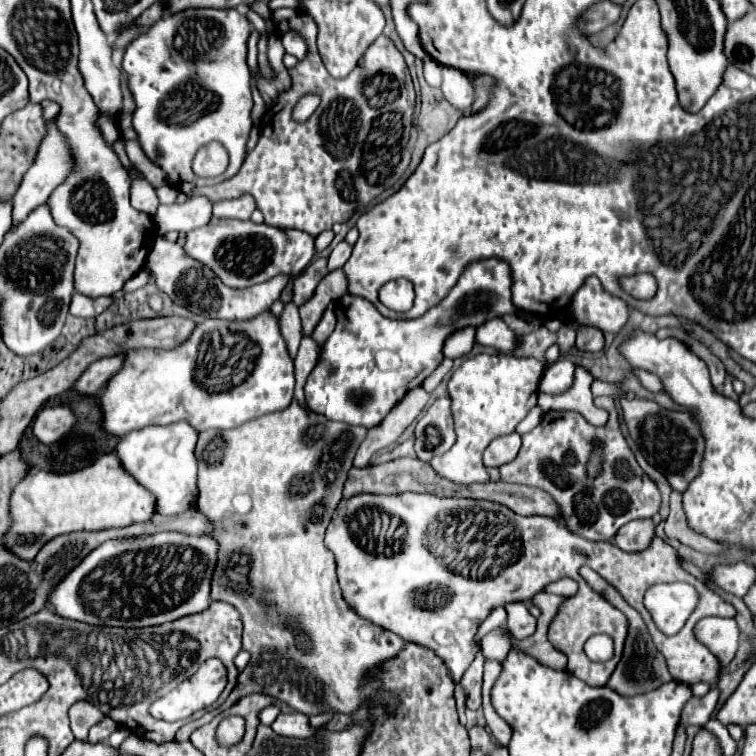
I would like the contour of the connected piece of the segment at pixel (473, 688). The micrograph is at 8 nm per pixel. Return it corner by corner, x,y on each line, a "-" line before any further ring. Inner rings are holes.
482,653
476,655
474,663
470,665
470,669
464,673
462,683
460,683
466,693
468,693
468,701
466,707
468,709
478,709
480,707
480,687
482,687

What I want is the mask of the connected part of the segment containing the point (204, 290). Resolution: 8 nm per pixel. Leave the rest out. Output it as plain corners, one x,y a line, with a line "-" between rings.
156,239
152,251
148,253
146,265
150,267
158,289
166,293
174,303
186,307
188,311
196,315
204,315
206,311
206,317
226,319
226,321
244,321
244,319
252,319
260,315
264,309
270,309
274,301
280,299
282,289
288,285
288,277
280,275
266,283
252,285
248,289
230,289
216,277
212,269
188,257
180,245
164,241
164,239

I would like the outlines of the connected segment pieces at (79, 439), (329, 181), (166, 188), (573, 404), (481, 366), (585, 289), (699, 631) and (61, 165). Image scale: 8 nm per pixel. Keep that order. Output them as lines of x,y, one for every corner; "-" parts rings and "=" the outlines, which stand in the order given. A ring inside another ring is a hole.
66,393
66,405
74,411
76,423
72,427
72,431
62,437
60,441
56,441
52,447
50,445
42,445
42,443
34,443
34,441
22,441
20,443
20,453
22,453
22,461
26,461
32,469
44,469
44,471
52,471
52,473
70,473
82,467
88,467
94,463
94,459
98,459
100,455
106,455
110,451
114,451
114,447
118,445
120,439
108,435
104,429
100,429
100,409
94,401
94,397
80,397
74,393
=
278,9
272,13
272,19
280,31
296,29
308,43
308,57
302,59
296,67
288,69
292,77
292,89
280,93
274,113
262,117
260,123
260,139
254,151
250,151
240,167
240,171
222,183
200,187
188,193
188,197
194,195
206,195
214,203
220,199
234,199
244,193
250,193
256,199
256,207
264,213
264,223
274,227
290,227
300,229
310,235
320,235
326,229
332,229
334,223
346,221
358,205
358,197
378,197
382,191
392,187
406,171
410,163
410,149
408,149
408,137
412,127
412,111
414,103
408,97
408,67
404,63
404,57
394,47
394,43
380,35
366,51
366,55
360,59
358,67
344,79
332,79
330,73
326,73
326,67
318,55
316,38
318,27
316,21
306,15
302,9
-
304,95
318,95
320,105
310,115
308,121
298,123
292,119
292,109
=
162,185
162,187
158,187
158,189
156,189
156,195
158,195
160,203
170,205
170,203
174,203
174,201
176,201
178,191
176,191
176,189
172,189
170,185
=
576,367
572,387
558,395
538,393
538,405
544,411
578,411
592,425
604,425
606,423
604,409
598,409
592,403
592,391
590,391
592,381
594,381
594,377
586,369
=
474,355
466,359
448,381
458,439
446,453
430,461
434,471
462,485
488,481
482,453
492,439
514,431
524,415
536,405
536,375
542,371
544,365
534,357
=
598,277
584,281
572,297
570,307
576,323
582,321
582,325
594,325
608,333
618,333
628,321
628,305
604,291
=
703,618
696,624
694,634
716,655
720,669
726,669
738,649
740,631
735,619
=
56,117
52,121
46,121
46,135
44,141
40,143
40,149
36,153
36,161
30,165
30,169
24,173
22,185
18,187
16,195
14,195
14,225
22,219
26,219
26,215
36,209
38,205
46,203
48,197
52,195
52,191
62,185
68,175
74,171
74,155
72,149
68,145
68,141
64,139
64,135
58,131
56,127

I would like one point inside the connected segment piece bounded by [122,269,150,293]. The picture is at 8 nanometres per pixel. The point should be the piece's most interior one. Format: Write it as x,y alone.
141,278

